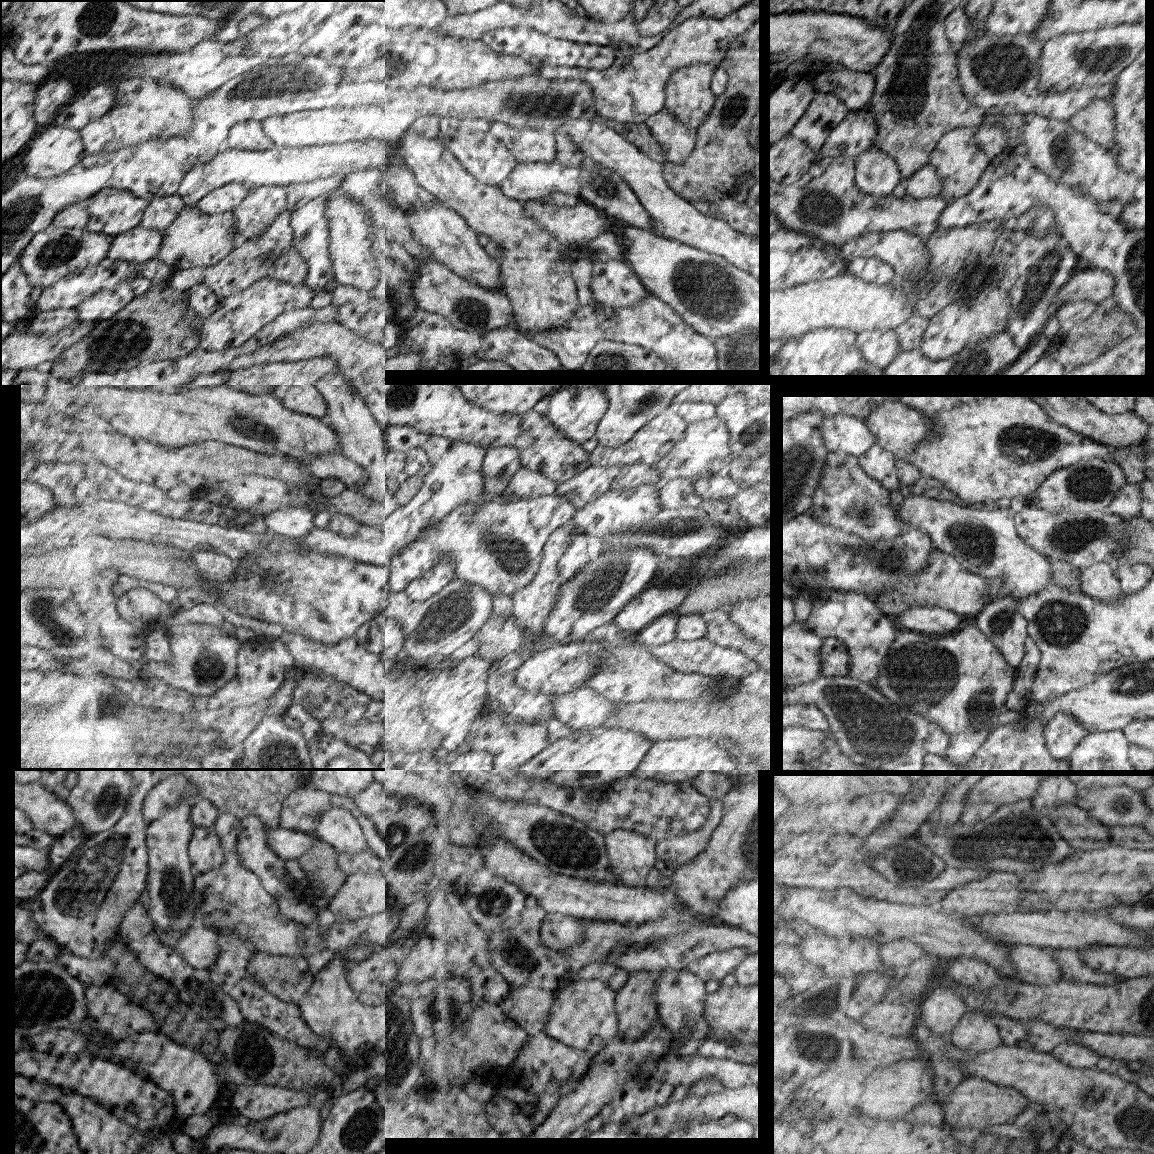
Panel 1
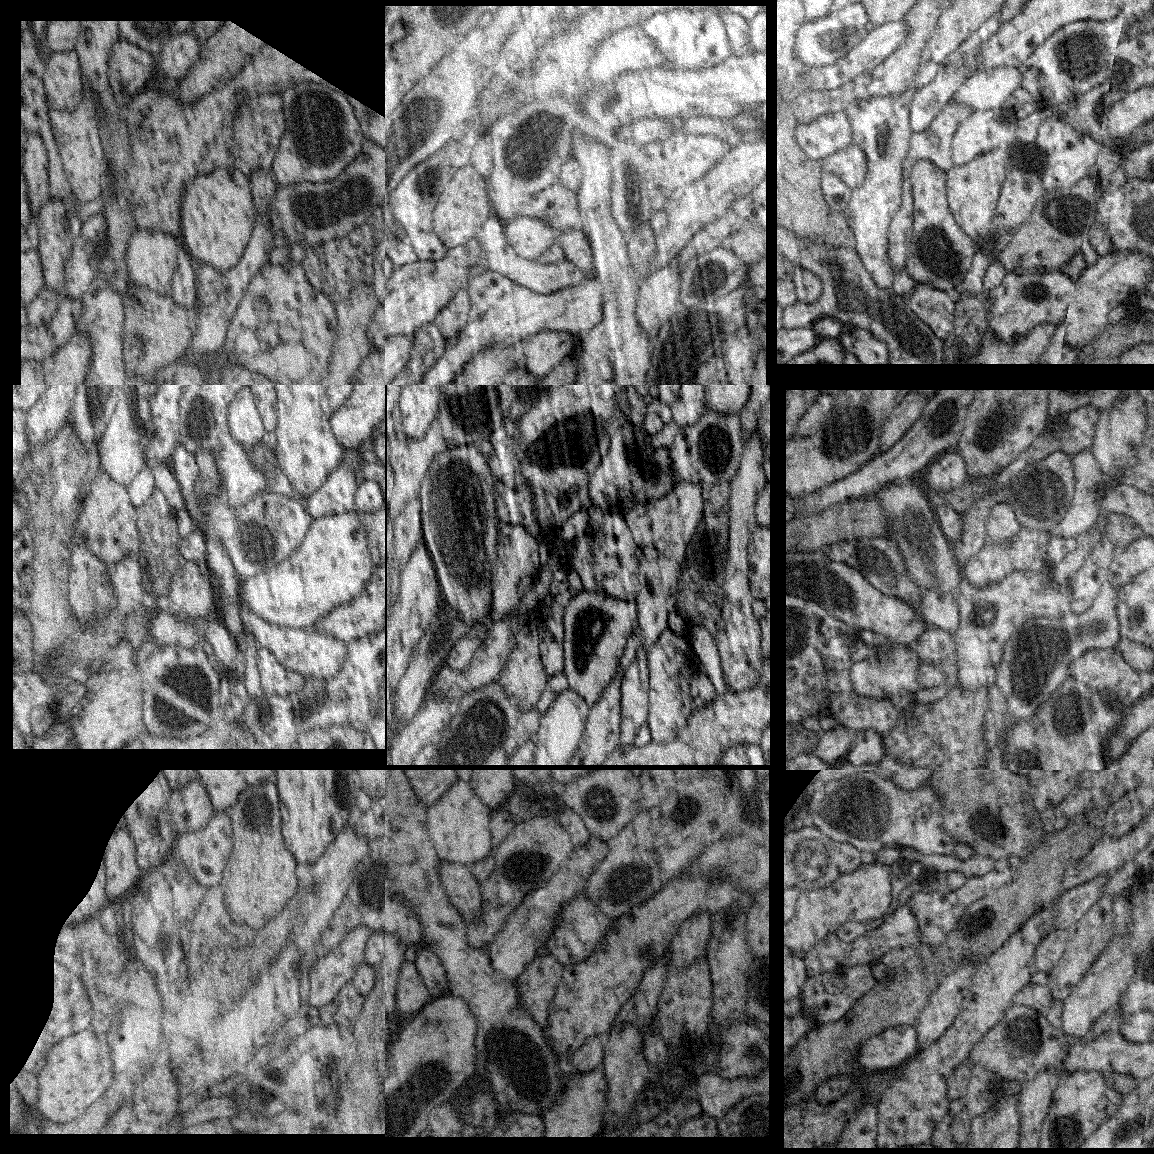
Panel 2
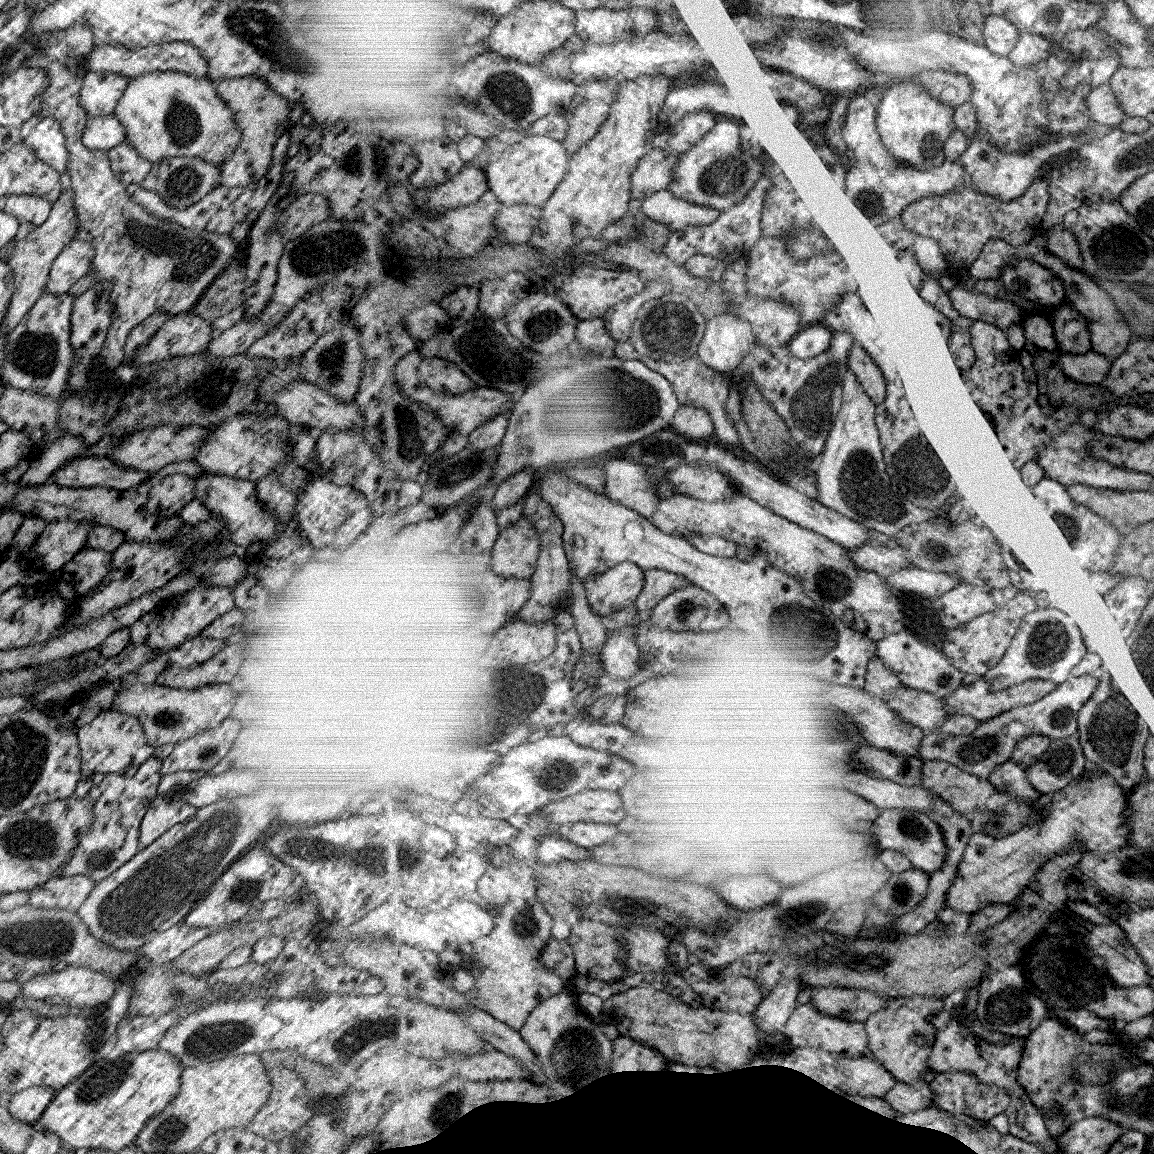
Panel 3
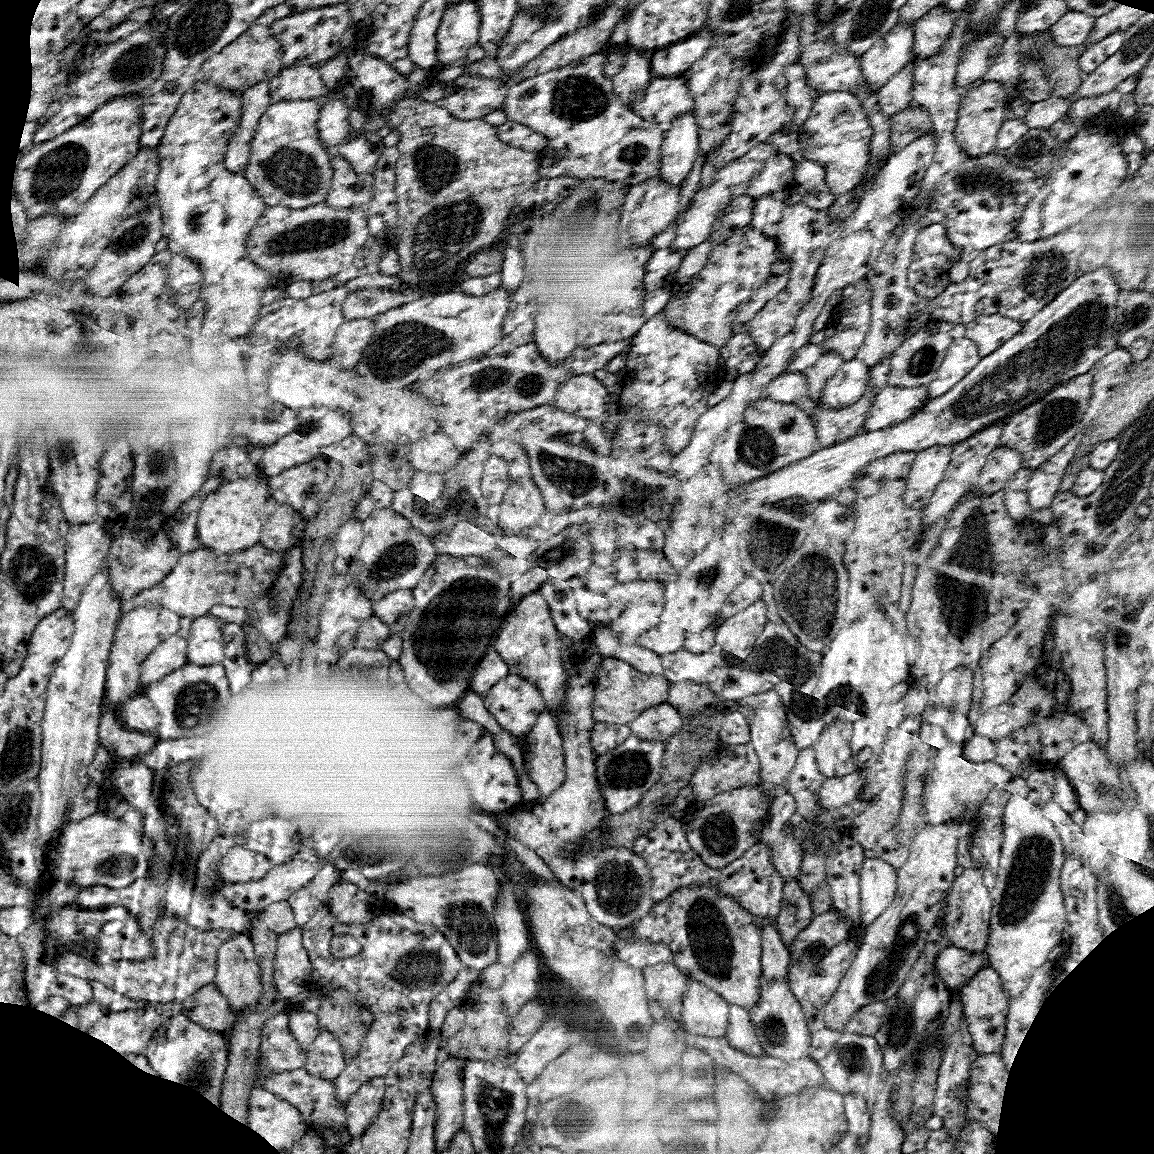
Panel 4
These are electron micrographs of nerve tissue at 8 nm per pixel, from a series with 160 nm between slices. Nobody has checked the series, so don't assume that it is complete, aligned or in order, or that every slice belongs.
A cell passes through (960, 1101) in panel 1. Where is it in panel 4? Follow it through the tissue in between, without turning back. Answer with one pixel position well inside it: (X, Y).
(735, 638)

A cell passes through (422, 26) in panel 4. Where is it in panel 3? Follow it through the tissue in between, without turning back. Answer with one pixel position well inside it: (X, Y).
(33, 210)

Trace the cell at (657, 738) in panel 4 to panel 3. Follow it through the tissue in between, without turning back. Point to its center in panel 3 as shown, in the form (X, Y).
(622, 658)

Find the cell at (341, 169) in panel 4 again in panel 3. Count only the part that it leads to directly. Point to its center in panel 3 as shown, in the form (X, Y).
(180, 181)

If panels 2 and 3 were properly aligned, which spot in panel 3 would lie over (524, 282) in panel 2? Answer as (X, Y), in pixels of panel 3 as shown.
(554, 539)

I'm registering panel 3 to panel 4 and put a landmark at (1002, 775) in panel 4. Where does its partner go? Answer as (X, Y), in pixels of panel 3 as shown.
(579, 946)

